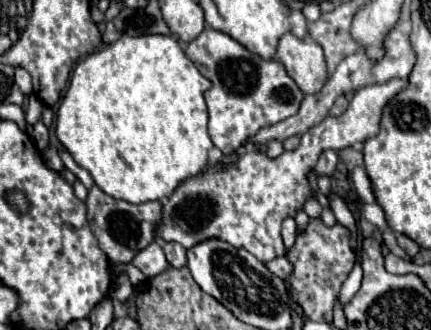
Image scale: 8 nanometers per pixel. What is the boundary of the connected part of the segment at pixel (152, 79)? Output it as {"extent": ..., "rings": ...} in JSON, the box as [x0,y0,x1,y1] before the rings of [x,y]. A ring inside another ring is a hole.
{"extent":[56,36,214,204],"rings":[[[122,36],[76,64],[66,96],[56,112],[56,138],[108,196],[130,204],[164,200],[182,180],[200,174],[208,166],[208,152],[214,146],[208,136],[204,102],[208,86],[210,82],[186,58],[172,36]]]}

